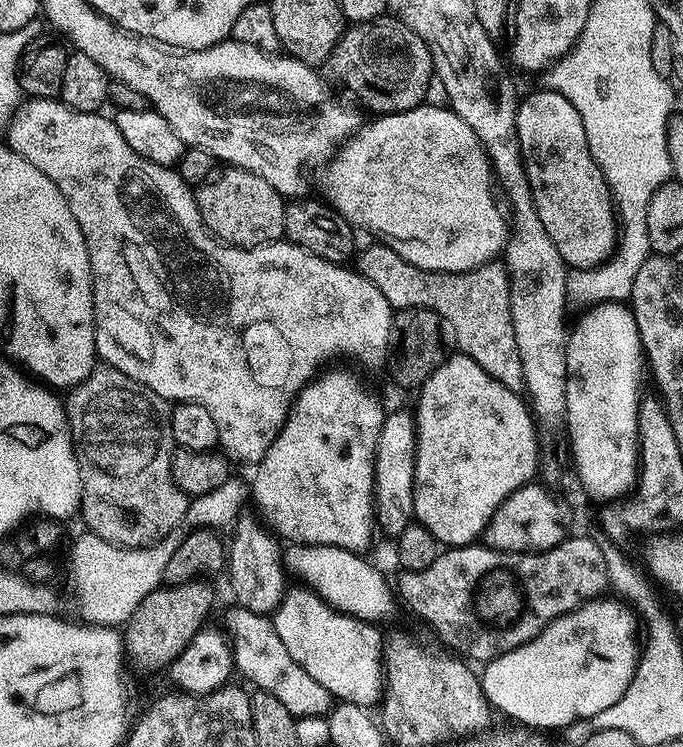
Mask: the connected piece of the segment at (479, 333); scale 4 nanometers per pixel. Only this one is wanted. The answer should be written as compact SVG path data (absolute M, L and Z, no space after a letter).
M372 242L372 245L363 252L364 249L358 256L360 275L366 277L370 282L374 282L374 286L378 286L382 298L386 298L386 302L390 302L393 310L402 308L429 308L434 310L439 314L441 321L446 322L450 332L450 327L452 327L452 332L456 335L456 344L460 347L457 349L463 355L474 358L474 362L478 362L478 366L482 366L482 370L486 370L486 374L490 374L490 378L502 382L502 386L506 386L510 391L517 394L525 391L524 366L520 361L514 336L514 322L512 321L514 284L507 271L501 265L499 268L499 263L484 264L483 267L475 268L472 272L431 272L406 262L406 258L394 254L394 250L390 250L385 244L379 242Z

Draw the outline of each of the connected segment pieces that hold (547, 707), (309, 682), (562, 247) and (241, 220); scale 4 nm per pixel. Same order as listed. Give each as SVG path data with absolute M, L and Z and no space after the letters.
M598 602L589 606L581 606L576 609L574 612L569 612L567 616L562 616L558 620L552 621L551 624L548 625L547 628L543 629L541 631L540 635L536 637L536 639L530 641L528 644L523 644L521 648L516 648L513 650L513 652L505 652L503 656L499 656L496 660L490 660L487 661L486 667L488 668L485 670L485 672L482 672L482 683L484 685L484 697L485 699L488 700L489 705L493 709L496 708L500 712L505 712L506 715L509 716L510 719L509 721L515 722L517 725L520 726L527 726L529 728L534 728L537 730L545 730L544 728L564 728L567 726L567 724L572 724L575 722L575 720L584 720L584 722L591 721L591 718L594 714L602 714L602 710L606 710L610 706L614 706L614 702L618 702L618 698L622 696L626 692L626 686L630 686L630 682L634 678L634 674L636 673L636 664L640 661L642 652L641 649L638 647L638 640L636 644L636 624L638 628L638 620L637 617L634 615L633 609L631 607L625 606L623 603L620 604L600 604L604 602Z
M239 606L224 616L224 628L230 641L232 659L237 673L241 672L253 685L253 689L274 694L286 710L297 718L301 716L323 716L333 707L334 697L290 658L290 650L286 650L282 638L278 638L278 630L272 625L271 619L262 614L254 614Z
M558 91L532 92L517 103L516 129L532 201L546 234L550 234L550 242L558 246L558 254L562 254L569 269L600 267L618 243L618 217L606 178L590 154L582 114L578 114L578 110L574 110L574 106L570 106L568 99Z
M228 166L223 170L220 177L217 175L195 189L196 205L205 228L219 243L233 248L261 248L263 244L283 241L285 197L266 178L258 178L258 174L245 168Z

